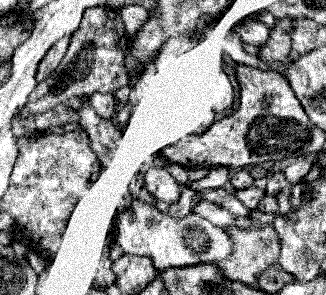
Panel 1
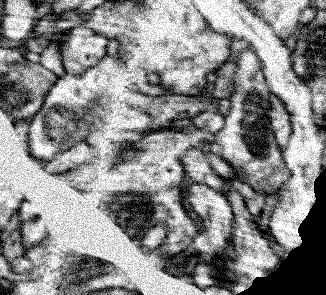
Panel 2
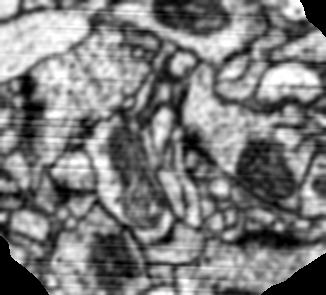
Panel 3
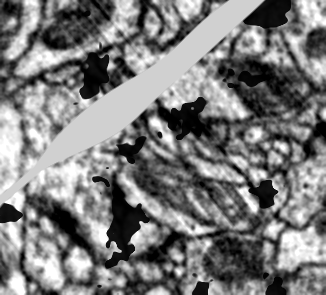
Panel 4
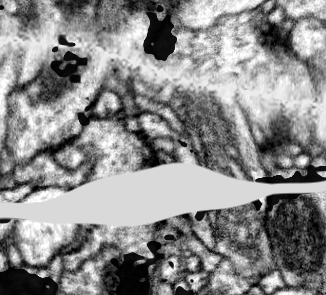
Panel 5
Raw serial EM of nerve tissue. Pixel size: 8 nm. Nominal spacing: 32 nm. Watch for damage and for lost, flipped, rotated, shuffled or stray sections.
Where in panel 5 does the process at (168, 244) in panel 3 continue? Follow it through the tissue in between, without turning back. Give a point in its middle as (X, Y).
(225, 281)

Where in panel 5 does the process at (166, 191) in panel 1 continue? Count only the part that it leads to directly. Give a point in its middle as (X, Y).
(152, 127)

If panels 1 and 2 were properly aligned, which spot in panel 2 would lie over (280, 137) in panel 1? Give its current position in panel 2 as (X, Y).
(82, 261)

